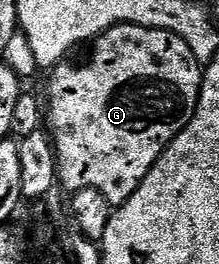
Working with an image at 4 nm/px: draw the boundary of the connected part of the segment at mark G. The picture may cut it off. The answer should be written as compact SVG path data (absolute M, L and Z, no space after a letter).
M115 25L96 38L91 46L92 58L85 65L68 65L61 63L51 70L52 77L52 109L50 105L51 136L56 146L56 170L60 173L59 184L64 185L73 194L83 189L98 189L106 195L106 199L113 207L127 206L135 198L138 187L149 177L152 170L160 164L160 157L167 153L169 145L191 126L194 115L200 108L200 82L202 80L202 65L196 60L190 47L181 39L179 33L172 33L169 29L147 29L141 25Z

